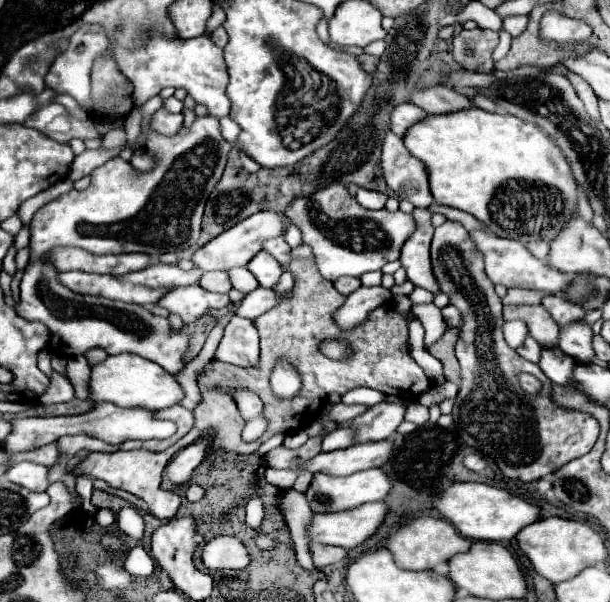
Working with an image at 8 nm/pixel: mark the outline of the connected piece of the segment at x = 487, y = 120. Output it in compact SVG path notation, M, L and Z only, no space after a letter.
M478 107L462 109L460 113L430 115L406 131L404 145L426 165L434 203L474 215L498 237L522 243L538 239L552 241L576 211L576 183L570 177L566 157L540 127L524 123L514 115L488 113Z

